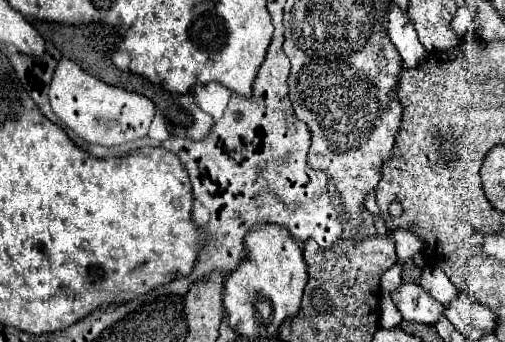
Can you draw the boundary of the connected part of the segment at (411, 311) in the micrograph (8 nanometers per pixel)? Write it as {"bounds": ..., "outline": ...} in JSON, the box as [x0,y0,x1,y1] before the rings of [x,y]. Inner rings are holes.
{"bounds":[391,284,443,324],"outline":[[[401,284],[391,292],[393,304],[397,304],[403,320],[417,324],[433,324],[443,316],[443,304],[431,298],[419,284]]]}

